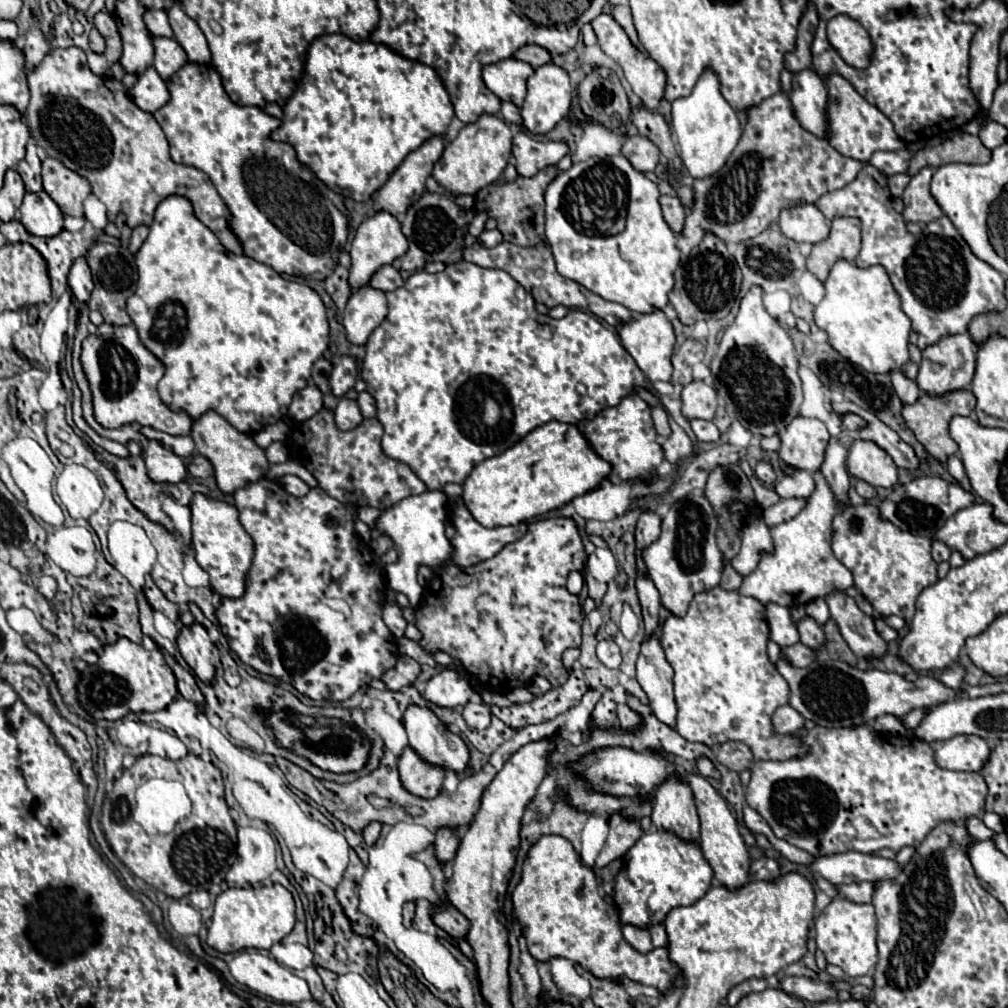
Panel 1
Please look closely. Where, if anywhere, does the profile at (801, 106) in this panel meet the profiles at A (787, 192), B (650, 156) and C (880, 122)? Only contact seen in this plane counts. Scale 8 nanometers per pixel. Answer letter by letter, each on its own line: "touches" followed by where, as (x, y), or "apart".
A: touches (800, 123)
B: apart
C: touches (826, 108)

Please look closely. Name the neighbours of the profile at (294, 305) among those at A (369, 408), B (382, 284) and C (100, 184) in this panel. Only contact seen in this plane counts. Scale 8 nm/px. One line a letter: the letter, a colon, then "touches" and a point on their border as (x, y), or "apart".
A: apart
B: apart
C: touches (197, 219)

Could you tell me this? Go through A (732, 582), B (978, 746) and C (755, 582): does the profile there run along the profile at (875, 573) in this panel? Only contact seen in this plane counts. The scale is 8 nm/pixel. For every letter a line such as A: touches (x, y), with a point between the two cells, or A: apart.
A: apart
B: apart
C: touches (833, 552)

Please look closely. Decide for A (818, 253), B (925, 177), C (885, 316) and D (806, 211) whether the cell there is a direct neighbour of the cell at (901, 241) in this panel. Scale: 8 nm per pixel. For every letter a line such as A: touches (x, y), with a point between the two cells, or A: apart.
A: touches (860, 230)
B: touches (933, 220)
C: touches (893, 289)
D: touches (821, 212)

